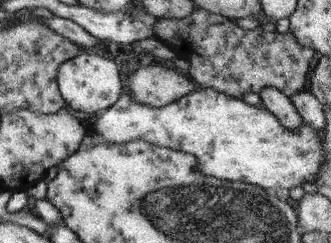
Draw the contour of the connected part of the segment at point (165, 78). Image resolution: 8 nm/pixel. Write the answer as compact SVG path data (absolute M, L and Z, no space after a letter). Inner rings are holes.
M148 66L129 76L128 88L135 101L158 108L193 93L195 83L172 68Z

